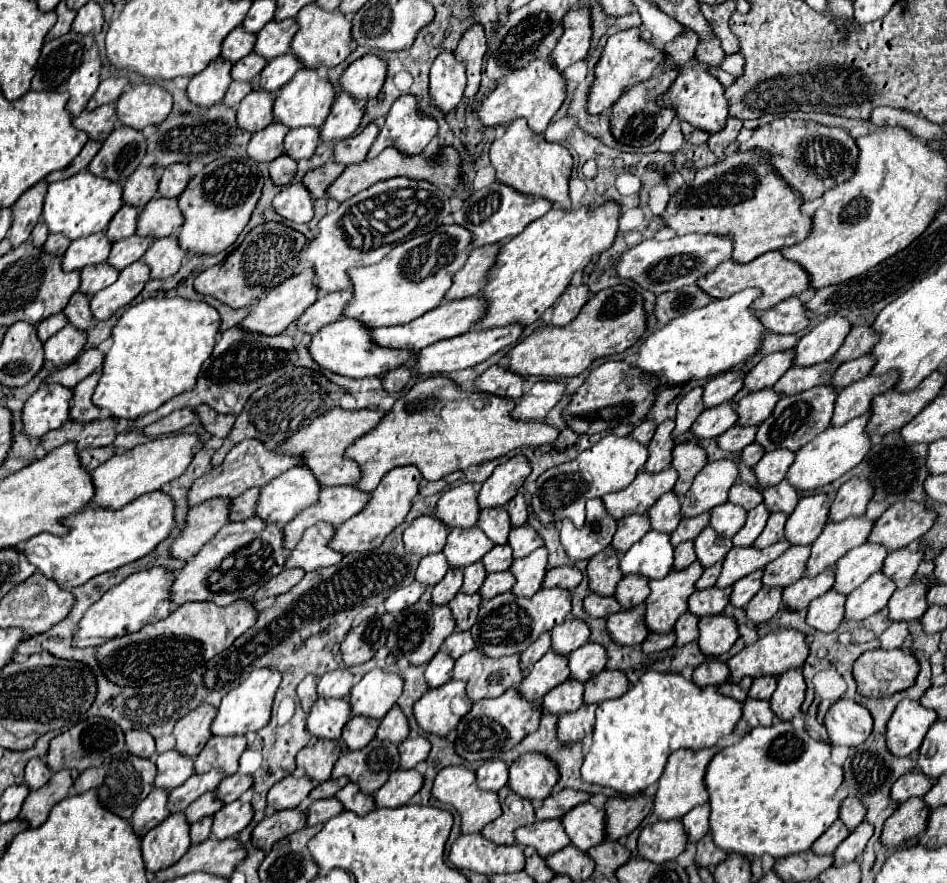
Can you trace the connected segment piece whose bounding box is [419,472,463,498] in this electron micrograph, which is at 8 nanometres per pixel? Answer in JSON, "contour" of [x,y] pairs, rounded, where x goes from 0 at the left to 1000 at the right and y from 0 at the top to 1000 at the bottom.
{"contour":[[[478,535],[478,537],[474,537],[472,541],[466,541],[466,544],[461,544],[461,546],[451,546],[451,544],[447,544],[445,546],[445,550],[442,550],[442,562],[457,562],[457,559],[464,559],[468,553],[472,553],[472,550],[476,550],[478,546],[483,546],[485,541],[489,539],[489,535]]]}

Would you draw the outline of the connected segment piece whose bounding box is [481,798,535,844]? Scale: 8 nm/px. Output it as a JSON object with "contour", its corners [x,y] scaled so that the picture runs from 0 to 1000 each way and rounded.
{"contour":[[[554,904],[554,924],[546,924],[546,922],[529,922],[525,929],[521,929],[518,933],[514,933],[508,942],[512,949],[516,949],[523,956],[544,956],[544,947],[542,940],[548,935],[556,935],[565,931],[565,920],[561,908]]]}

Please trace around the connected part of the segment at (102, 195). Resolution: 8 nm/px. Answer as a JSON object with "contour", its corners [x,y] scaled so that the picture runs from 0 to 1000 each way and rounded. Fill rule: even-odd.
{"contour":[[[86,193],[83,197],[71,204],[52,208],[52,217],[48,222],[48,233],[45,233],[45,247],[52,256],[52,263],[69,265],[73,272],[102,265],[113,258],[117,247],[130,233],[128,220],[130,220],[130,213],[126,206],[117,206],[113,202],[105,202],[92,193]]]}

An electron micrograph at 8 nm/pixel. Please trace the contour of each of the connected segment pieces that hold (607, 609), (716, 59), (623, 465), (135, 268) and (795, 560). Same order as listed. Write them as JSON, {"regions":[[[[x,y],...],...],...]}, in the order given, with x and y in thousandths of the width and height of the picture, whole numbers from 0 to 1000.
{"regions":[[[[622,673],[618,677],[618,693],[628,698],[628,700],[639,700],[643,695],[649,695],[656,691],[656,684],[652,682],[649,675],[633,675],[633,673]]],[[[753,41],[751,45],[742,45],[736,50],[736,59],[734,59],[734,66],[738,70],[744,70],[749,75],[759,75],[766,66],[766,59],[761,54],[761,48],[757,45],[757,41]]],[[[641,492],[630,503],[614,512],[607,521],[586,528],[578,532],[573,539],[569,539],[569,544],[565,546],[569,555],[561,562],[561,575],[573,593],[603,587],[605,593],[614,598],[618,593],[618,569],[622,564],[633,564],[643,557],[662,553],[671,544],[673,535],[681,528],[683,519],[683,505],[675,503],[666,494],[656,496],[649,492]]],[[[140,297],[138,301],[130,304],[124,319],[105,328],[100,335],[96,335],[96,353],[102,362],[113,362],[119,358],[126,349],[134,347],[155,322],[157,317],[157,301],[147,297]]],[[[835,618],[829,627],[825,627],[820,634],[816,634],[812,641],[808,641],[806,661],[808,664],[825,664],[831,666],[833,661],[842,659],[850,643],[856,627],[856,618]]]]}

